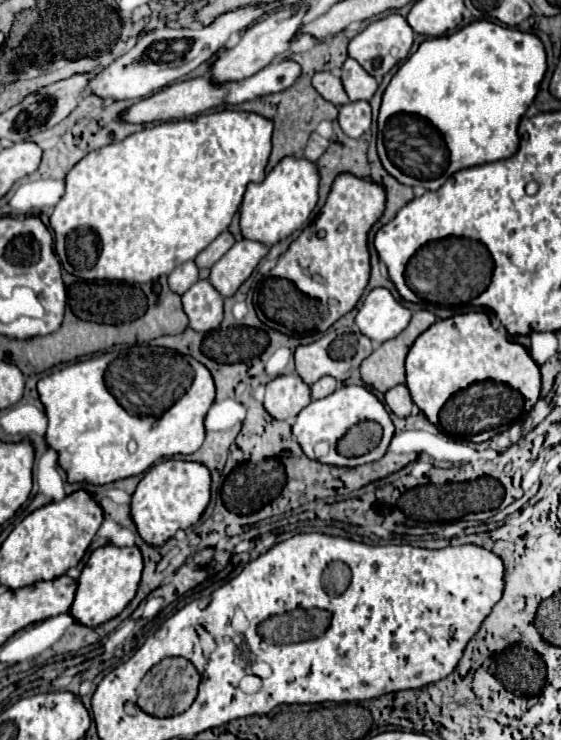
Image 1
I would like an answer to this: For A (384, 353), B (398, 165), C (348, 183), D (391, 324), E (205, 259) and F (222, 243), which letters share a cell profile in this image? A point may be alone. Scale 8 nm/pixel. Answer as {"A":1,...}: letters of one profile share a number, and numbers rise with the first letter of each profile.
{"A":1,"B":2,"C":3,"D":4,"E":5,"F":5}

